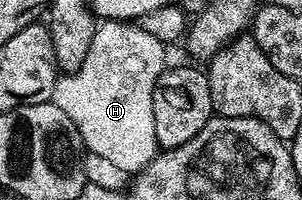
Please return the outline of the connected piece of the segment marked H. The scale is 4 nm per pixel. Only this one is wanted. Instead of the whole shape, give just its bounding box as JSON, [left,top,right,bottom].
[52,19,166,173]

